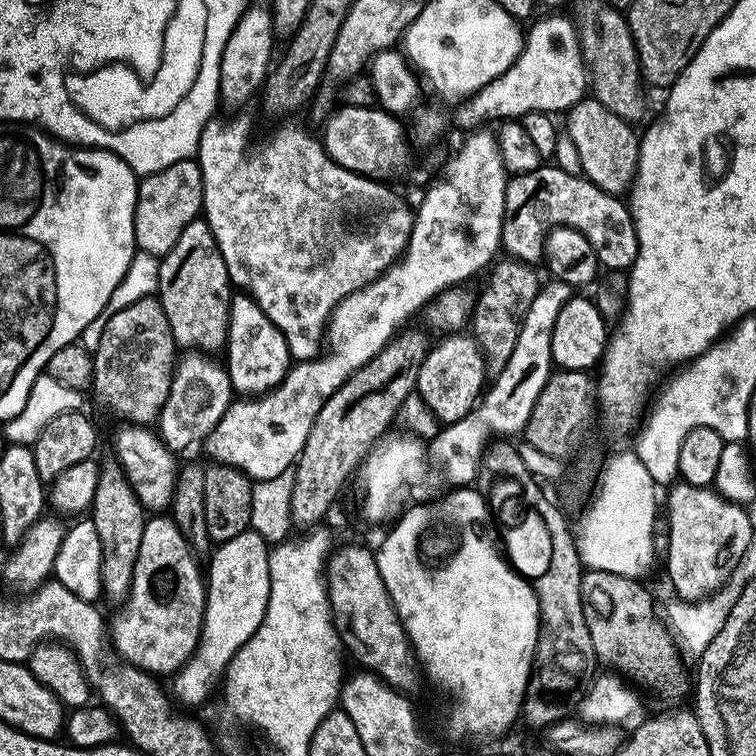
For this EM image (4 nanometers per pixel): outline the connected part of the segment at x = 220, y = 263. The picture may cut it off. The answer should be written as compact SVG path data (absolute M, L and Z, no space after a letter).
M197 218L190 222L190 226L186 226L186 230L182 230L182 234L178 237L178 242L174 242L174 250L170 250L160 260L160 286L158 289L158 299L162 302L162 310L166 310L166 322L170 322L170 330L172 336L176 340L177 345L184 350L195 350L205 354L216 354L216 351L223 349L228 343L228 315L230 314L230 306L234 295L234 285L228 271L226 270L226 262L222 258L222 254L218 250L218 242L214 242L214 234L210 230L207 220Z

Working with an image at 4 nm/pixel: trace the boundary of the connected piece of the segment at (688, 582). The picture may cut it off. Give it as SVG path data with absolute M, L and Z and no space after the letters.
M676 482L668 492L668 580L681 600L695 601L724 586L754 535L749 509L727 500L714 487Z

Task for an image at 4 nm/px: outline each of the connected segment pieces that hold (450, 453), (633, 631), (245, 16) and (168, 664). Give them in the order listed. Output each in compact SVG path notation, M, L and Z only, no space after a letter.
M549 279L541 287L530 310L526 310L526 318L522 318L522 330L518 330L518 342L514 345L514 354L510 354L510 362L506 362L504 369L491 377L482 399L470 414L466 414L466 418L443 425L439 434L427 441L428 459L435 467L437 464L444 468L449 485L475 485L484 451L493 439L516 438L523 433L526 422L530 422L534 402L538 402L542 386L546 386L554 371L550 338L554 338L554 322L558 319L558 310L566 306L573 294L574 289L561 280Z
M585 571L582 578L582 614L586 614L586 626L590 629L590 638L594 641L596 659L601 665L609 664L621 677L629 681L637 680L648 688L660 687L664 692L672 692L684 684L684 668L680 665L681 653L669 631L668 625L658 615L652 596L643 588L639 579L614 574L613 572Z
M253 3L244 11L240 20L234 26L226 46L222 50L220 63L220 100L236 108L244 104L252 95L263 89L264 81L273 67L272 47L275 46L277 37L272 27L271 7Z
M156 514L151 518L145 519L144 529L142 530L142 546L138 546L138 562L134 562L134 578L132 585L128 591L127 600L123 601L120 613L110 620L110 644L114 649L117 657L126 664L133 664L134 667L142 669L144 672L153 674L161 674L160 672L168 672L167 674L175 674L184 663L194 654L194 650L200 645L200 627L204 621L204 593L206 591L206 580L202 575L202 568L198 565L197 557L188 546L188 539L182 534L182 530L178 528L176 523L172 521L171 515Z

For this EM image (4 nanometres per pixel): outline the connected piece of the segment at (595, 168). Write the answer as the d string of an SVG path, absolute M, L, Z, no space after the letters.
M585 98L576 103L568 109L566 119L566 135L570 142L574 142L574 150L578 150L581 173L603 192L623 197L632 187L638 166L640 136L632 129L635 127L629 121L618 118L614 110L606 110L606 106L594 98Z

